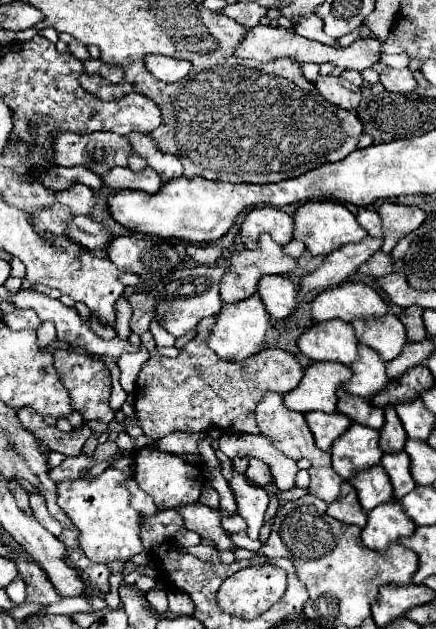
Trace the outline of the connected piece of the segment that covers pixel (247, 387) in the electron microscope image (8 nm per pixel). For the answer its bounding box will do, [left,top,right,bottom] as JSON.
[128,294,304,438]

